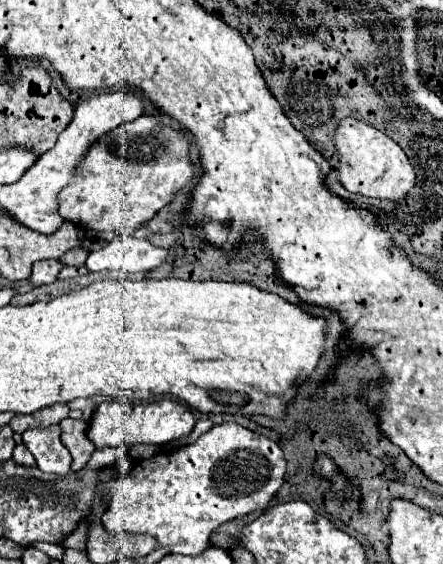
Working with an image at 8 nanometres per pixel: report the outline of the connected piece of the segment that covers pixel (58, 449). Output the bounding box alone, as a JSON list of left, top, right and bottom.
[23,425,69,477]

